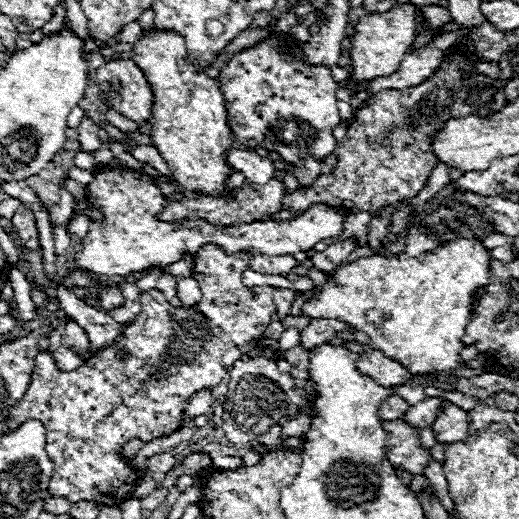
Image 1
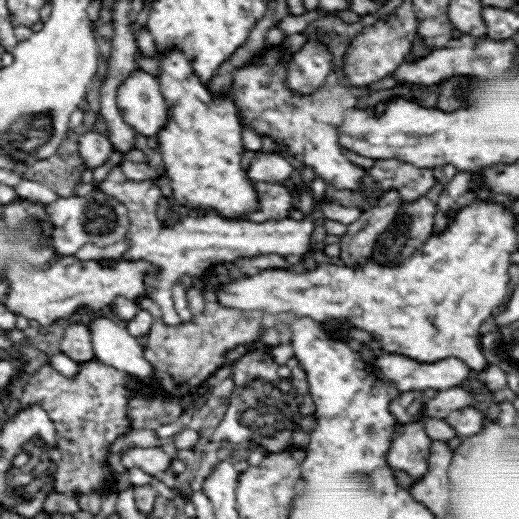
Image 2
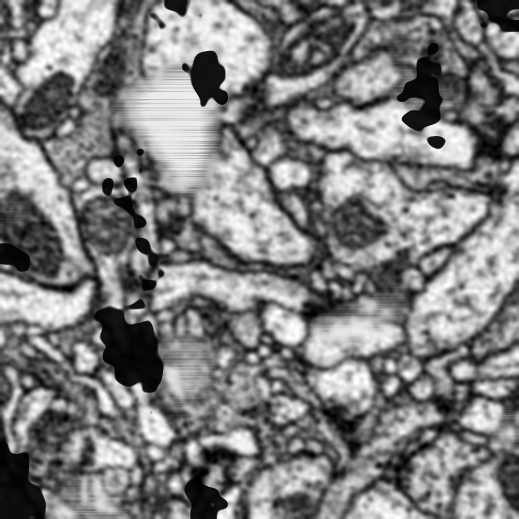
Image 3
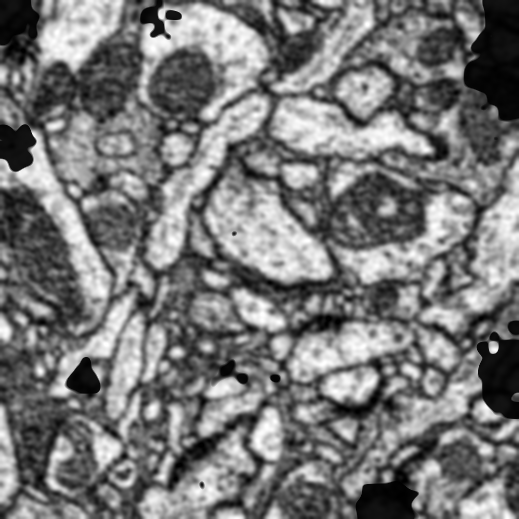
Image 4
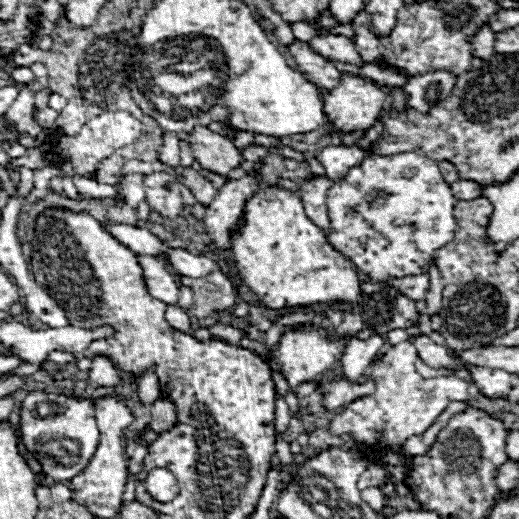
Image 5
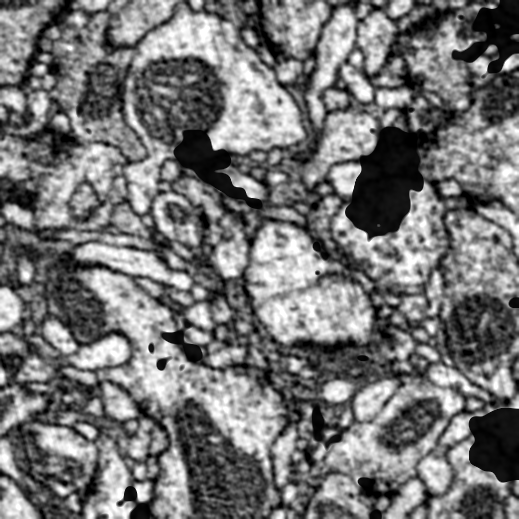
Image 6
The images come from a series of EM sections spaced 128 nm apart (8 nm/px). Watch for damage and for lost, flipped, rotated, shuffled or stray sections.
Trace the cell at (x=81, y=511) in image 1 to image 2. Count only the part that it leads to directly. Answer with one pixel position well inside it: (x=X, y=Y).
(x=92, y=504)

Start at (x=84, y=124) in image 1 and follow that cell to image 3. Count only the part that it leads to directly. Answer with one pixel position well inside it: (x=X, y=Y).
(x=100, y=171)

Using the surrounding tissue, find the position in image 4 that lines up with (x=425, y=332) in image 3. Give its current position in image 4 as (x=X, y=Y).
(x=425, y=332)

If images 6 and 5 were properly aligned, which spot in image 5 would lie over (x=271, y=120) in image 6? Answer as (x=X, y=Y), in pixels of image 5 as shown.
(x=272, y=101)

